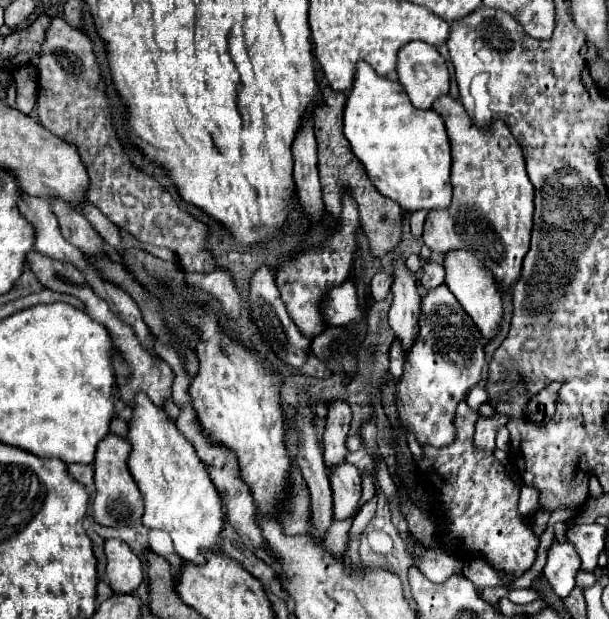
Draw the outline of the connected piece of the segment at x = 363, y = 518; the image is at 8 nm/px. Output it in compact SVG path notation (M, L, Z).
M374 493L374 497L362 505L362 509L356 513L354 521L352 521L352 527L350 527L350 533L348 533L348 539L352 541L354 535L362 535L368 527L368 521L374 517L376 513L376 503L378 503L378 493Z

